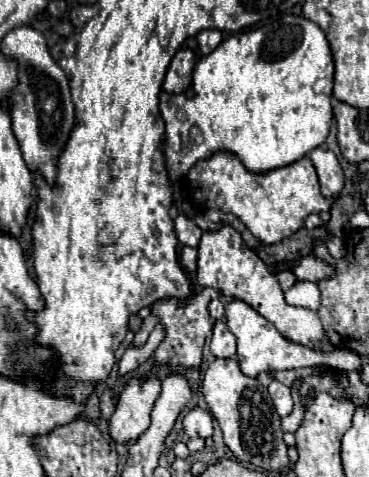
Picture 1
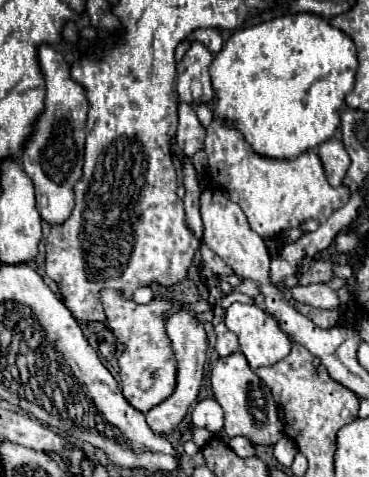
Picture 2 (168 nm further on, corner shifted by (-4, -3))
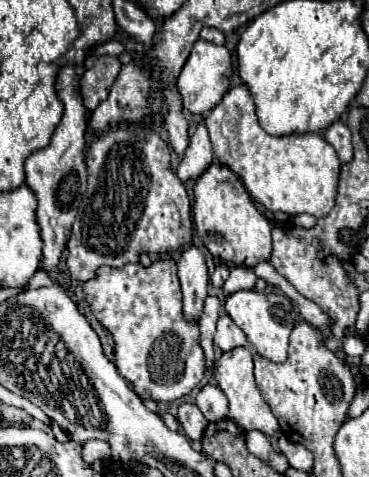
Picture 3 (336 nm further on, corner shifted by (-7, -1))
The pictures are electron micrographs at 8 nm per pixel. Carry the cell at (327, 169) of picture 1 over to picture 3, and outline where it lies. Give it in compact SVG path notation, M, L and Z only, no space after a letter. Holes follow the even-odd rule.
M335 121L333 125L329 125L329 127L323 131L323 137L325 137L325 141L329 141L329 143L335 147L335 151L337 151L341 163L349 163L349 161L353 159L351 131L349 131L349 127L347 127L345 123Z

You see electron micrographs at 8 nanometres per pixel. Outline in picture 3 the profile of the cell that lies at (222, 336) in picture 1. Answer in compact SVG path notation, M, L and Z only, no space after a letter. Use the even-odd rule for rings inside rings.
M221 315L217 321L217 331L215 331L215 339L213 343L221 349L221 351L231 351L239 345L249 345L247 335L233 323L233 319L229 315Z

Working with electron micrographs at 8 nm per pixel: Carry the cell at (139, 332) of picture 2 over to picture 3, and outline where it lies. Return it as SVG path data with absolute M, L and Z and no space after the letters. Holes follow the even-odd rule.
M157 259L149 267L143 267L141 263L127 263L123 267L103 265L97 269L93 279L83 283L83 295L95 319L111 333L115 341L115 367L127 381L131 381L141 399L175 401L199 385L205 373L203 349L199 345L199 323L183 317L181 285L177 277L177 263L173 259Z

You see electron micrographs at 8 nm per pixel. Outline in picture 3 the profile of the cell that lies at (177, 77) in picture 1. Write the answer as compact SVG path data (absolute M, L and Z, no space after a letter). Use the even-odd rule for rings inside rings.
M197 39L191 55L177 79L177 89L179 89L185 109L195 115L203 115L203 113L211 111L221 101L223 93L227 93L227 89L231 85L231 77L233 77L233 61L231 61L229 49L225 45L215 45L215 43Z

